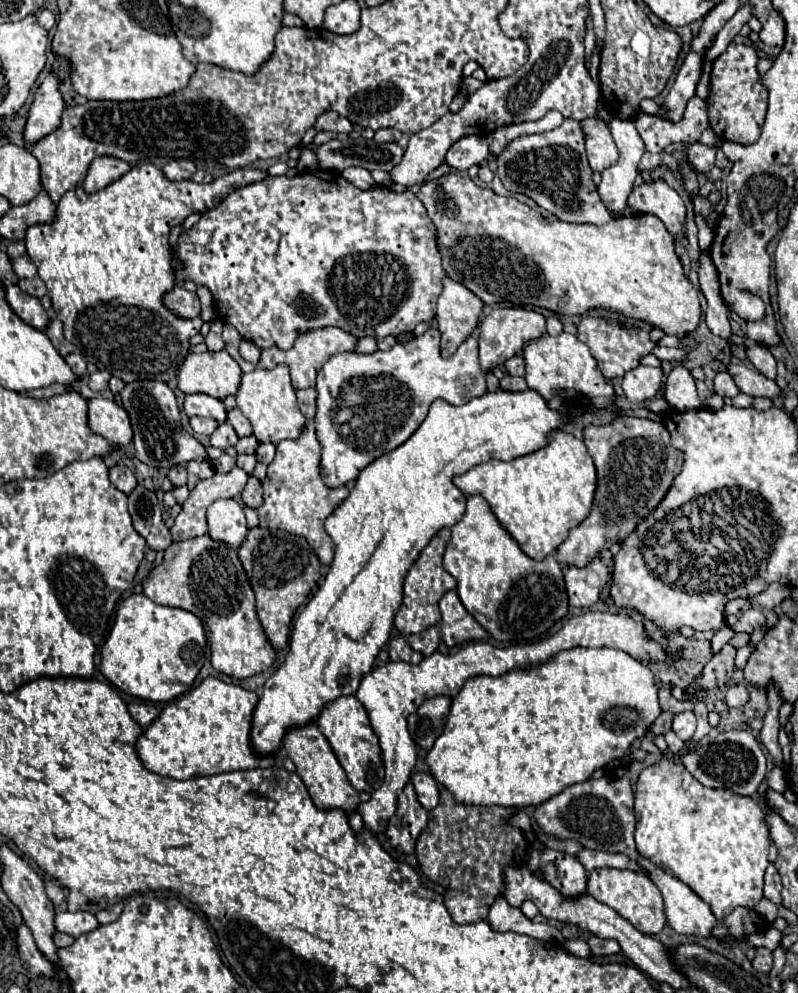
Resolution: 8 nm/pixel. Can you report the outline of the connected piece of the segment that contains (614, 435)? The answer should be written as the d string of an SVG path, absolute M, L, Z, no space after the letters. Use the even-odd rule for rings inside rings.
M623 415L615 417L611 423L601 427L589 425L583 429L583 441L597 467L597 491L589 517L581 521L577 527L573 527L569 531L569 537L557 547L555 557L563 567L587 567L587 563L599 557L603 549L609 549L613 543L621 543L663 501L669 487L673 485L673 479L681 471L681 461L683 461L681 451L671 447L669 431L663 427L663 423L655 423L649 419Z

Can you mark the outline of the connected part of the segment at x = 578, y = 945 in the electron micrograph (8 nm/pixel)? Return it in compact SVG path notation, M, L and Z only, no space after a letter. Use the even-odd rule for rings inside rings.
M567 939L563 943L563 947L571 953L571 955L577 955L577 957L589 957L589 945L583 941L583 939Z

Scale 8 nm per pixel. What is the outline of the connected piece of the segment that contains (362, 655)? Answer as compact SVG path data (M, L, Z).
M499 389L475 397L461 407L437 399L431 403L425 421L403 445L381 455L359 473L349 497L325 521L325 531L335 543L335 563L331 563L325 583L295 619L287 659L265 681L263 695L253 711L251 747L257 755L279 753L287 731L315 721L323 711L323 705L341 695L355 695L361 677L373 669L377 653L391 635L393 617L403 601L403 581L407 571L439 529L449 529L463 517L465 495L453 485L453 477L485 463L487 459L511 461L545 447L547 435L571 417L573 415L549 409L547 401L533 389L521 393Z

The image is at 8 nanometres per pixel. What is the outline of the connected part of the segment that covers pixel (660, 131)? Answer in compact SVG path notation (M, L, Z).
M695 95L687 101L685 113L679 123L657 115L639 113L635 125L649 153L661 153L665 145L671 143L697 143L701 133L709 127L707 103Z

